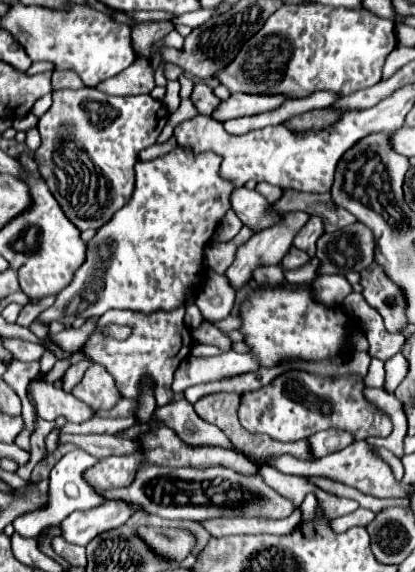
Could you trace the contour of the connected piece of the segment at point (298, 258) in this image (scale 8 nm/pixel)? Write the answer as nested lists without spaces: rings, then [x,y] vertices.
[[[291,247],[289,253],[283,257],[283,267],[285,269],[299,269],[299,267],[307,265],[309,261],[311,261],[311,257],[305,251],[301,251],[297,247]]]

